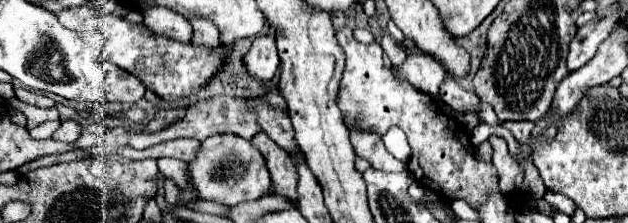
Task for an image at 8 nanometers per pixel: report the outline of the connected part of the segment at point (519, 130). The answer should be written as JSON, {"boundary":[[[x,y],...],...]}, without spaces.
{"boundary":[[[504,122],[502,126],[506,130],[510,130],[518,142],[522,142],[522,140],[526,140],[530,136],[530,132],[534,130],[536,124],[534,122]]]}

